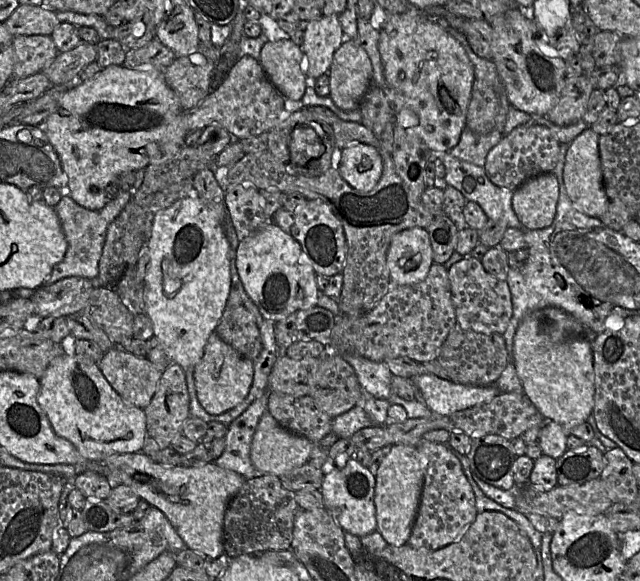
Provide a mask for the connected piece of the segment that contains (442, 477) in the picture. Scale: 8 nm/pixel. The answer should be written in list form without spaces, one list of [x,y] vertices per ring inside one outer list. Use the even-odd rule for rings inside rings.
[[[422,439],[417,445],[428,458],[420,506],[408,543],[420,550],[435,551],[448,546],[465,533],[478,514],[476,498],[455,452],[447,445]]]

